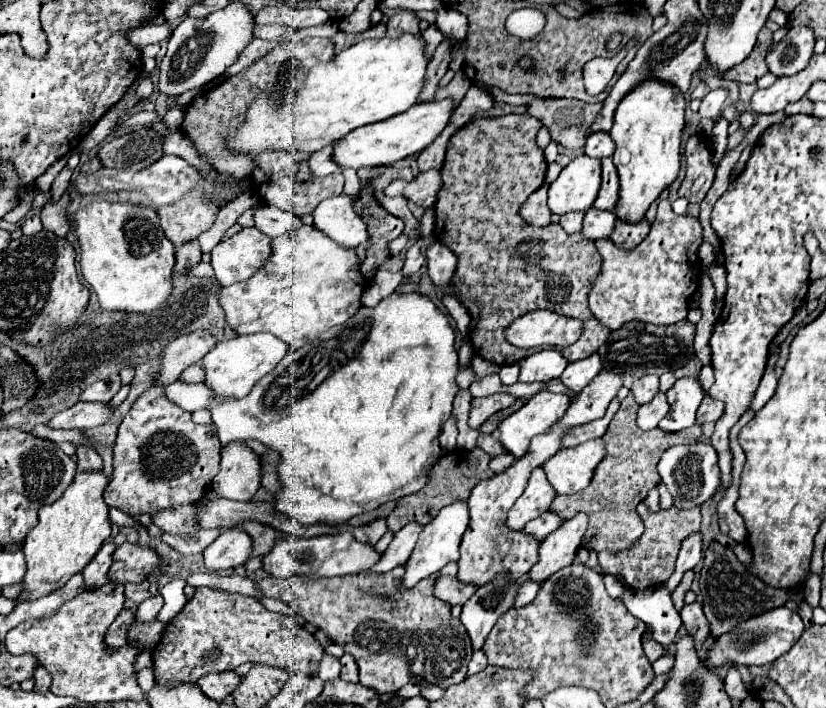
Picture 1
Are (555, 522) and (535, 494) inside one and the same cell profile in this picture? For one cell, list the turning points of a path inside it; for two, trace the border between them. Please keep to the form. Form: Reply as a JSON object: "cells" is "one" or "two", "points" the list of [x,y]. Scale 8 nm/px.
{"cells":"two","points":[[523,530],[528,521],[531,521],[532,519],[535,519],[536,517],[542,515],[542,513],[545,513],[546,511],[550,510]]}

